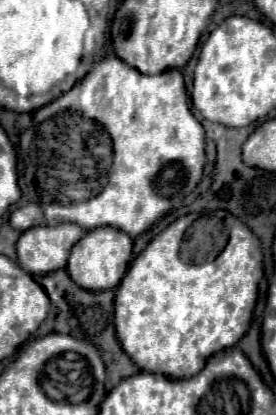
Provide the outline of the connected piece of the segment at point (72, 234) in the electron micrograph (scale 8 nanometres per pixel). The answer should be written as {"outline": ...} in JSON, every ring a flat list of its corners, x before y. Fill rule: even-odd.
{"outline":[[75,223,23,231,17,241,17,263,29,275,45,275,63,269,71,247,83,237,83,233,85,231]]}

